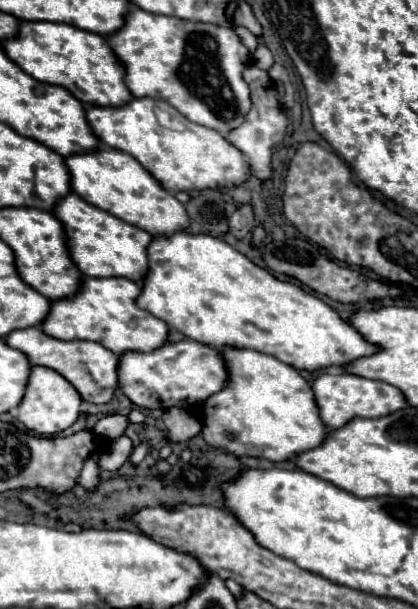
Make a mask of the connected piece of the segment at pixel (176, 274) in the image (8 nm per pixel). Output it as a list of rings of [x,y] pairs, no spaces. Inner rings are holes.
[[[175,232],[169,238],[157,236],[149,244],[149,272],[141,284],[143,292],[137,298],[139,308],[165,320],[171,328],[179,330],[187,338],[213,348],[235,346],[257,350],[263,354],[271,354],[297,370],[307,372],[315,372],[319,368],[329,366],[347,366],[379,350],[321,298],[305,292],[301,286],[277,280],[273,274],[253,264],[247,256],[231,248],[227,242],[213,236],[193,236],[189,232]]]

